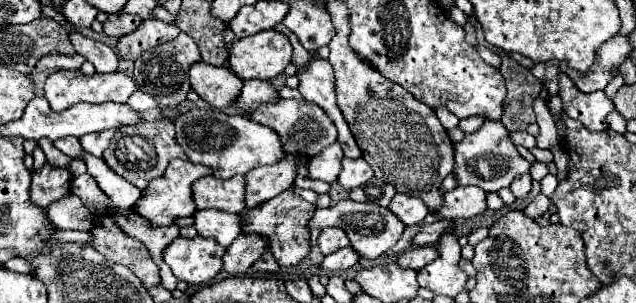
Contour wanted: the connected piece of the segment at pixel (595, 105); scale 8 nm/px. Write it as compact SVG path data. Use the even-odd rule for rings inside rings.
M564 72L558 74L558 84L560 84L558 96L562 100L564 114L582 122L584 128L588 128L588 130L606 130L608 128L606 116L614 110L614 104L602 90L584 94L574 86L574 82Z

